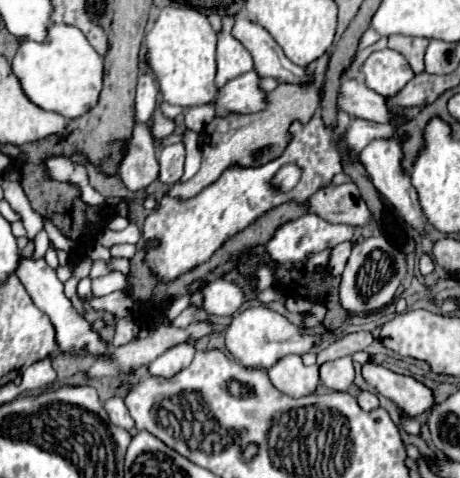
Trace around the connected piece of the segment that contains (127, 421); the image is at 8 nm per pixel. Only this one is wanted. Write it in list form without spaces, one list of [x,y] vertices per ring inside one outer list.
[[[112,397],[108,401],[104,401],[104,409],[108,411],[108,417],[114,425],[122,427],[122,429],[130,429],[134,427],[134,421],[130,419],[130,413],[128,413],[128,407],[126,403],[122,401],[122,397]]]

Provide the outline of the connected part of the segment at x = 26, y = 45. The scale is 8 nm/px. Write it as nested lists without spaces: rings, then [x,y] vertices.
[[[52,25],[46,43],[24,39],[12,61],[12,71],[34,105],[60,113],[66,119],[76,119],[90,111],[98,103],[102,89],[102,57],[94,51],[84,33],[70,25]]]

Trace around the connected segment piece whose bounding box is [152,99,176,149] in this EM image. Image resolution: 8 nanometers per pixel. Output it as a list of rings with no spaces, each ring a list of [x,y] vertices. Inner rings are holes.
[[[162,99],[158,101],[156,111],[154,111],[154,115],[152,115],[152,137],[154,137],[154,145],[156,145],[158,149],[160,149],[162,141],[164,141],[166,137],[170,137],[170,135],[174,133],[174,129],[176,129],[176,121],[170,119],[170,117],[166,117],[166,115],[162,113],[160,103],[162,103]]]

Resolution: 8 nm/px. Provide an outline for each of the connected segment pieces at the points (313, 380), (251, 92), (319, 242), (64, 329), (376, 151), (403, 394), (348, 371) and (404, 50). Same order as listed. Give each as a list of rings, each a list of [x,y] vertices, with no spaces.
[[[286,355],[268,369],[272,385],[288,395],[302,397],[318,387],[318,365],[304,365],[300,355]]]
[[[250,71],[226,83],[216,95],[216,115],[228,113],[256,113],[268,107],[268,93],[260,87],[260,75]]]
[[[304,213],[302,217],[280,225],[274,231],[272,239],[264,245],[264,249],[274,261],[302,261],[312,251],[322,251],[322,249],[334,247],[342,241],[352,241],[352,235],[354,235],[354,227],[350,227],[350,225],[328,223],[326,219],[318,217],[316,213]]]
[[[20,257],[18,267],[16,267],[16,275],[22,281],[22,285],[26,287],[26,291],[30,293],[32,301],[36,303],[38,309],[42,309],[54,323],[56,327],[56,339],[58,339],[58,353],[62,351],[80,351],[82,353],[94,353],[94,355],[104,355],[106,353],[106,343],[92,331],[90,323],[72,307],[70,299],[64,295],[64,285],[62,281],[56,277],[56,271],[46,263],[44,257],[34,259],[34,257]]]
[[[374,139],[372,143],[368,143],[364,147],[364,169],[366,173],[370,175],[374,187],[382,193],[382,197],[392,205],[397,213],[404,219],[404,221],[416,229],[420,235],[426,233],[426,217],[422,213],[422,207],[418,203],[418,193],[414,191],[412,183],[410,183],[410,175],[404,171],[402,167],[402,161],[404,161],[404,153],[402,153],[402,147],[398,141],[394,139]]]
[[[374,361],[364,363],[362,377],[384,397],[394,401],[400,409],[404,409],[410,417],[420,415],[434,405],[432,391],[426,385],[416,381],[414,377],[398,375]]]
[[[350,357],[328,361],[320,365],[320,383],[332,391],[346,391],[354,381],[354,367]]]
[[[390,35],[388,37],[388,47],[394,51],[400,51],[408,63],[414,67],[414,73],[422,73],[422,55],[428,47],[428,39],[422,37],[408,37],[408,35]]]

